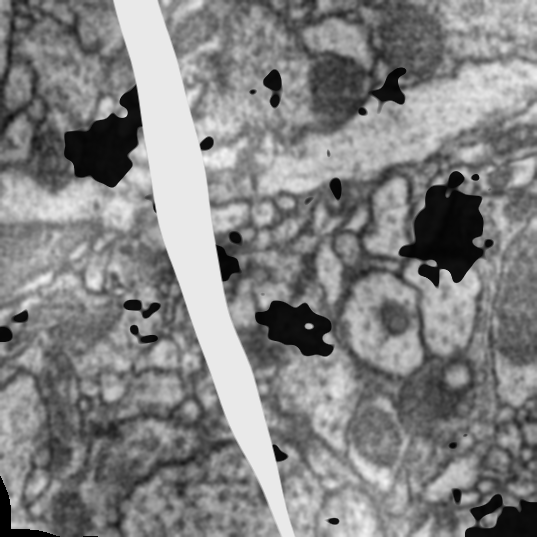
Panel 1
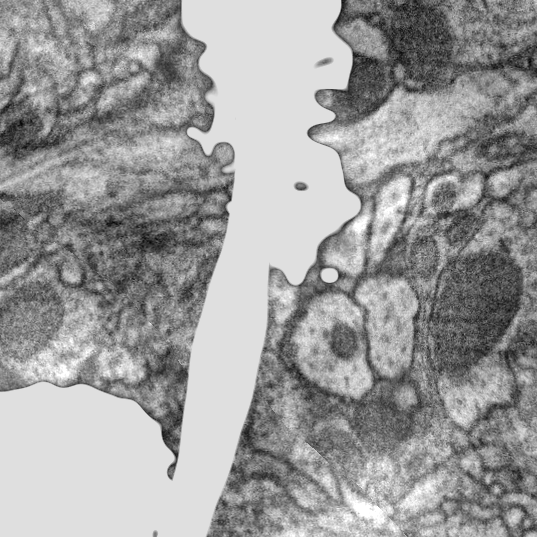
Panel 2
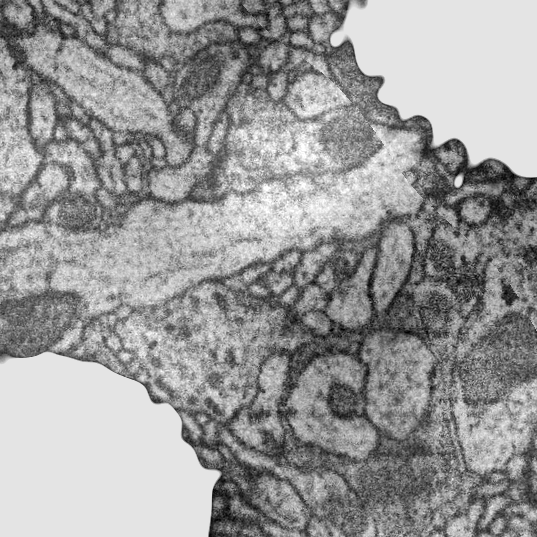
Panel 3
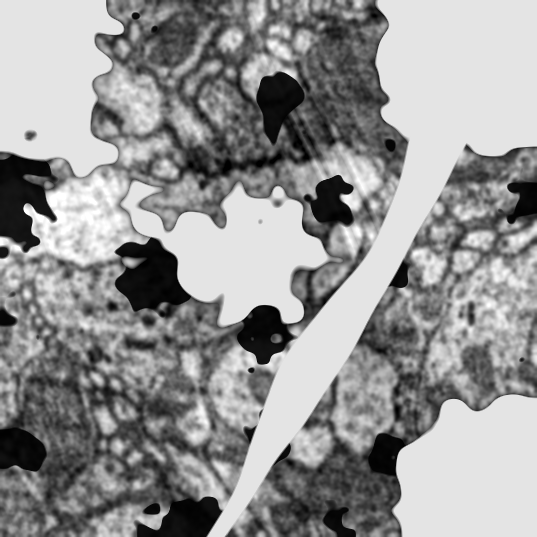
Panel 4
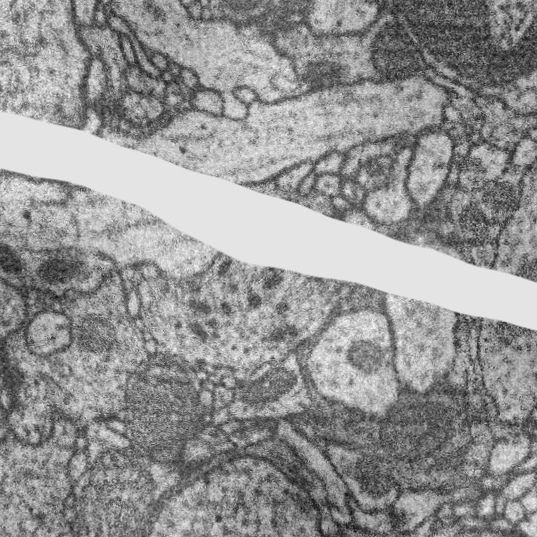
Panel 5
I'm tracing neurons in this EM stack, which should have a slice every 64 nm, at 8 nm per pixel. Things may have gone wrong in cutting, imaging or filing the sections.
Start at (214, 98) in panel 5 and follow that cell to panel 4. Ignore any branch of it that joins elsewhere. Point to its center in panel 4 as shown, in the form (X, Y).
(128, 152)

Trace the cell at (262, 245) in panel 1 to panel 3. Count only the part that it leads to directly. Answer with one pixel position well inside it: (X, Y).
(291, 297)

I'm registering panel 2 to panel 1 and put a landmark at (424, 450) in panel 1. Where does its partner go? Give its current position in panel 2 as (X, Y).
(390, 469)

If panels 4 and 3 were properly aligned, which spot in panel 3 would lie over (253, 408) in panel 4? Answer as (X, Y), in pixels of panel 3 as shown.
(329, 422)

